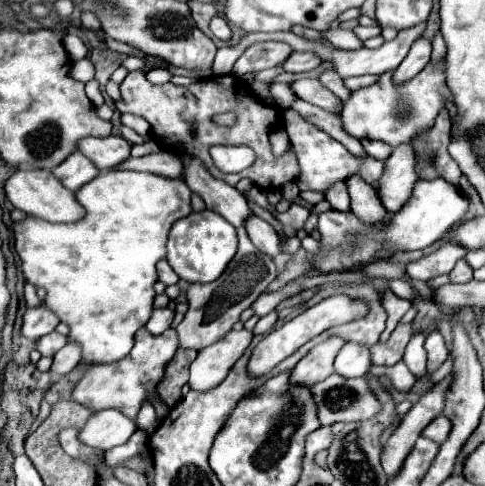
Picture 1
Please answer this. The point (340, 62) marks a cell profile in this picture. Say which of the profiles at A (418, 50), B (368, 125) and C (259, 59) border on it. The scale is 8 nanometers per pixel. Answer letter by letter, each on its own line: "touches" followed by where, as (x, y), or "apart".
A: touches (408, 52)
B: touches (385, 70)
C: touches (287, 44)

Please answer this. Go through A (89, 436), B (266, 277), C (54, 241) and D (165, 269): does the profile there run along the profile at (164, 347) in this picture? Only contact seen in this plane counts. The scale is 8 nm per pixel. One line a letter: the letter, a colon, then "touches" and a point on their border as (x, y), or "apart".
A: touches (123, 414)
B: touches (177, 337)
C: touches (122, 357)
D: apart

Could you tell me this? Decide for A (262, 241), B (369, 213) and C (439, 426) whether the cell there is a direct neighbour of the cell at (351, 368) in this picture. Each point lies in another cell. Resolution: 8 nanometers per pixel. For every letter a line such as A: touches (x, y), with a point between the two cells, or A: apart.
A: apart
B: apart
C: apart

